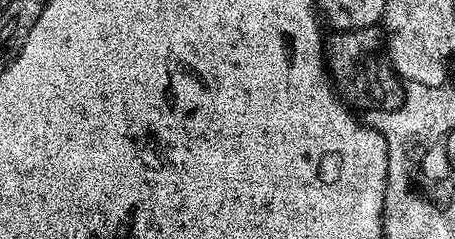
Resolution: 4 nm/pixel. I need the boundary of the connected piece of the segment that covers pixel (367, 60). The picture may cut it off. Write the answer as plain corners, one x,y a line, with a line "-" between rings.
378,25
328,33
325,38
325,65
330,77
334,79
336,91
347,90
348,99
384,97
387,106
399,106
405,82
390,64
385,49
385,35

